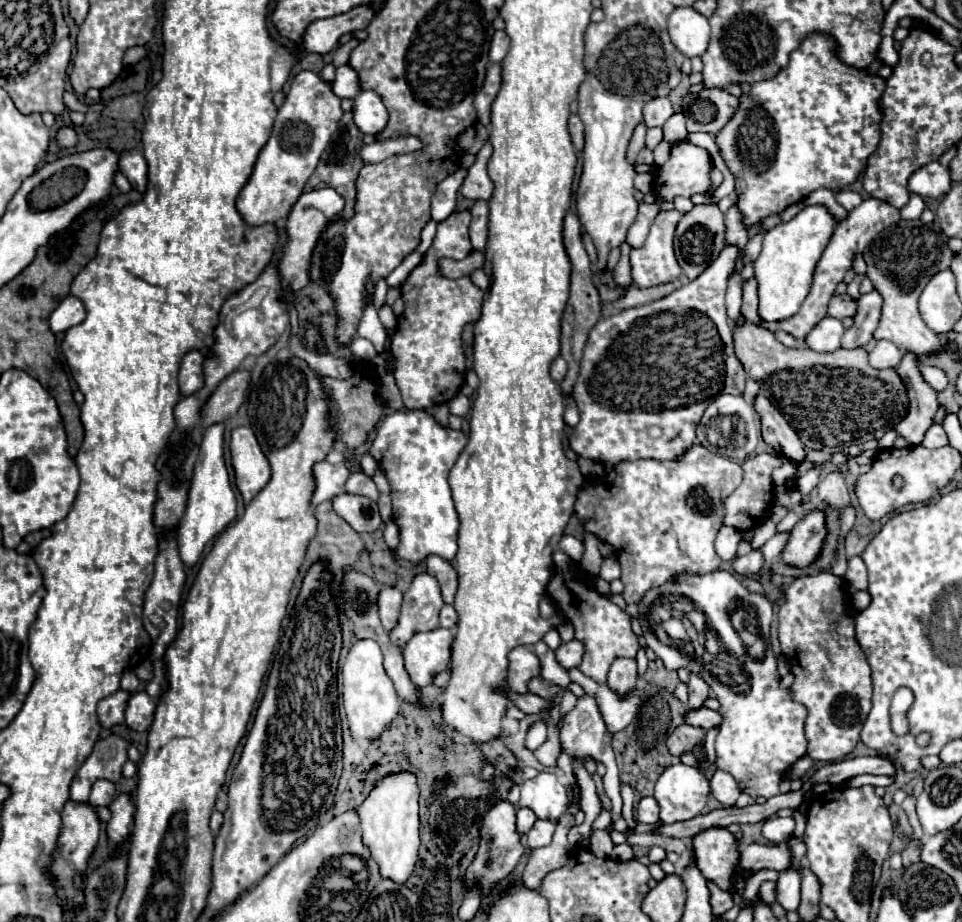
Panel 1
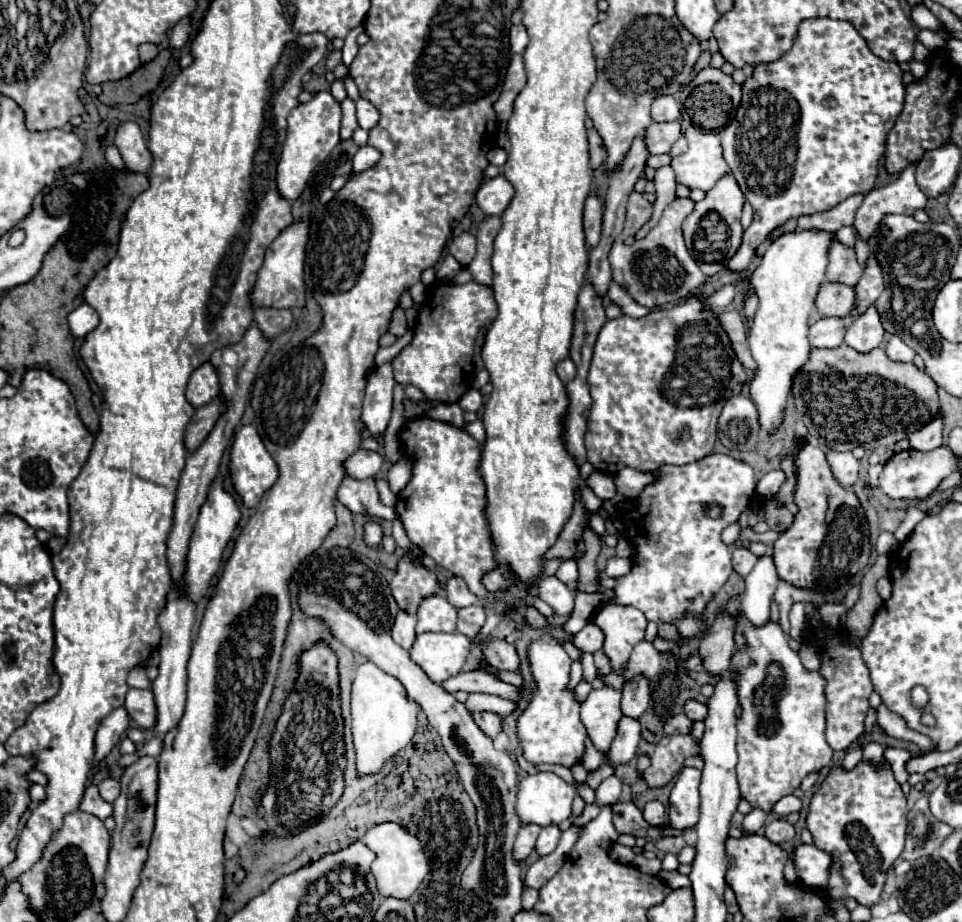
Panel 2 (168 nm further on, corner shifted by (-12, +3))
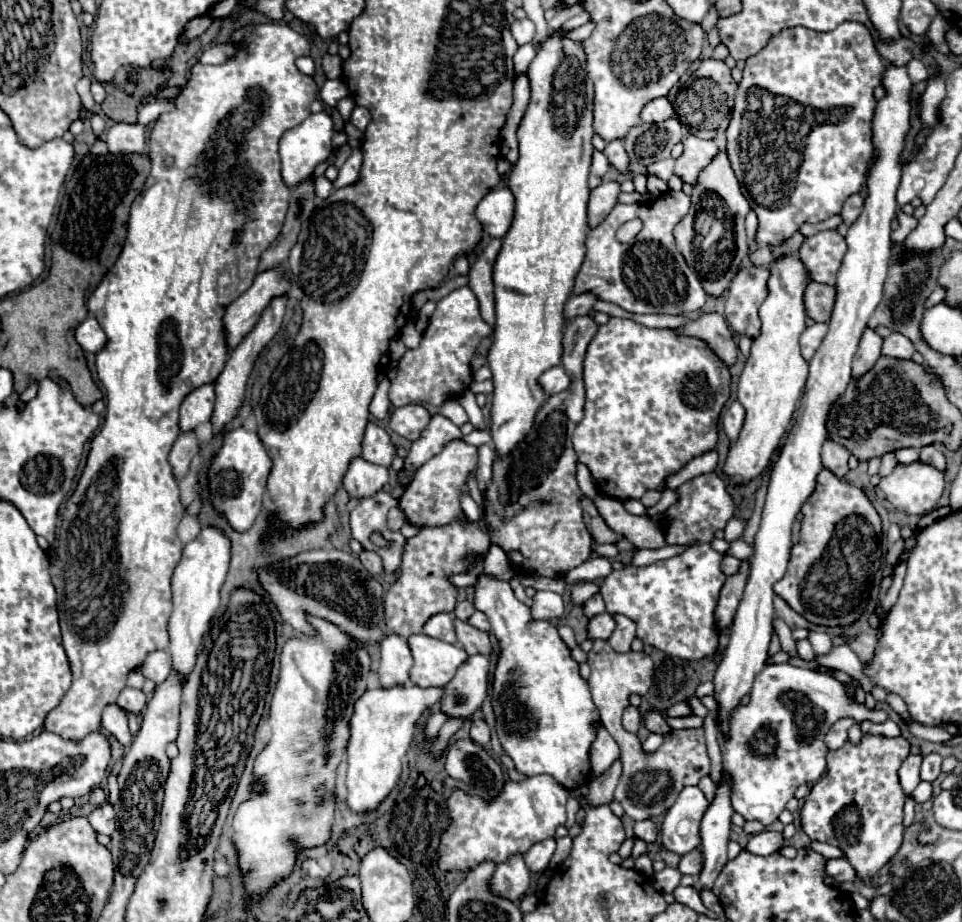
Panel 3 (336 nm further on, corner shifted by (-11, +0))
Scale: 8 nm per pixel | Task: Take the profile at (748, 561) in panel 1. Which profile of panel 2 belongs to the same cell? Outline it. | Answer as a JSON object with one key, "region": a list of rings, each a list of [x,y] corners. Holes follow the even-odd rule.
{"region":[[[734,549],[732,551],[732,567],[734,567],[734,571],[738,573],[738,575],[742,575],[742,577],[746,577],[750,571],[752,571],[752,567],[754,567],[754,563],[758,561],[758,557],[756,555],[752,555],[748,549]]]}

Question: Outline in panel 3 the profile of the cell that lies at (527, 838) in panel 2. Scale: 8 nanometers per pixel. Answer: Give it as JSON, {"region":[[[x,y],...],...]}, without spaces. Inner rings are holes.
{"region":[[[513,854],[507,862],[497,866],[491,886],[497,894],[503,894],[503,898],[511,898],[513,902],[517,902],[529,888],[529,880],[531,872],[525,864],[525,854]]]}

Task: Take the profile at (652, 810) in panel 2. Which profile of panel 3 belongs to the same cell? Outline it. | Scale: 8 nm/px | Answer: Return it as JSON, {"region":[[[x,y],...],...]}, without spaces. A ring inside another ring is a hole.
{"region":[[[641,820],[641,822],[635,822],[635,836],[643,838],[645,842],[653,842],[655,836],[657,836],[657,826],[653,820]]]}

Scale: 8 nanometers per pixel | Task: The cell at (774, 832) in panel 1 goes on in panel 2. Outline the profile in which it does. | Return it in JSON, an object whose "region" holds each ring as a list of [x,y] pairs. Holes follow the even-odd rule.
{"region":[[[778,819],[778,821],[772,821],[766,831],[764,831],[764,837],[776,845],[784,843],[784,841],[792,841],[794,839],[794,827],[786,821],[786,819]]]}

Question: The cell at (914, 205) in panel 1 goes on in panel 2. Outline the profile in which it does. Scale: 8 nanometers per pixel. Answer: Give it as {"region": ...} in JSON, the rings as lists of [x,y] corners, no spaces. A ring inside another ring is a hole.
{"region":[[[918,164],[909,165],[900,173],[898,181],[885,187],[874,188],[866,195],[854,221],[854,227],[864,241],[876,233],[878,223],[885,215],[914,215],[916,209],[926,209],[928,199],[916,185],[917,166]]]}

